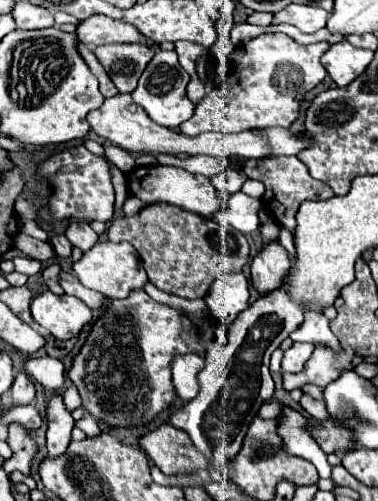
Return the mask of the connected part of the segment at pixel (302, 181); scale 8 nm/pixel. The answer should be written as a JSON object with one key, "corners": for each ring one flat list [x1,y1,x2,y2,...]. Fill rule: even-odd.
{"corners":[[296,156,248,160,248,164,242,170,248,174,248,178,264,182,266,192,262,196,262,204,276,218,278,224,286,226,292,232,294,232,294,226,296,226,294,216,296,216,296,210,298,210,300,202,304,202,304,200,328,200,330,196,334,196,332,190,330,190,330,186,324,184,324,182,320,182,320,180,314,180,308,174,308,168]]}

